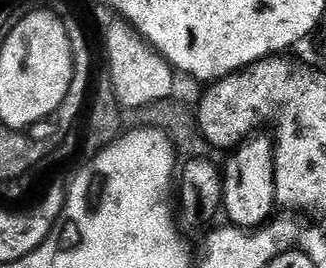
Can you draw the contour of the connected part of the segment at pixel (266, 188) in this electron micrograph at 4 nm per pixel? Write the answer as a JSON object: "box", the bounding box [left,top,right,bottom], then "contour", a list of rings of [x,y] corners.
{"box":[222,139,277,230],"contour":[[[253,139],[241,145],[231,156],[233,156],[227,166],[224,166],[224,177],[222,180],[222,193],[224,195],[224,212],[228,214],[229,223],[233,227],[245,230],[256,230],[264,225],[267,225],[274,208],[277,207],[275,198],[275,166],[274,166],[274,147],[266,139]]]}

